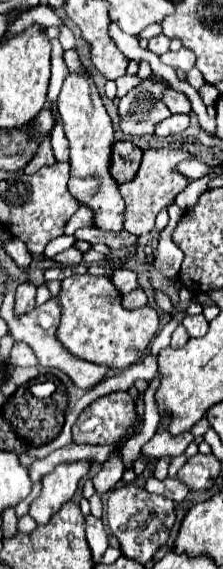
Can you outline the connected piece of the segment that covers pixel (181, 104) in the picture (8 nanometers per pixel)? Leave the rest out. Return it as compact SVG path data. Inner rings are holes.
M167 89L163 101L165 101L165 105L167 105L173 113L185 113L185 115L189 115L189 113L193 111L193 109L191 109L191 101L189 101L187 95L181 93L181 91Z

